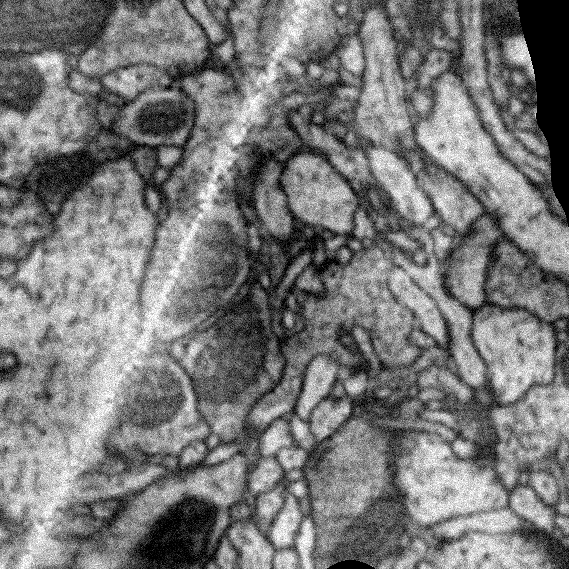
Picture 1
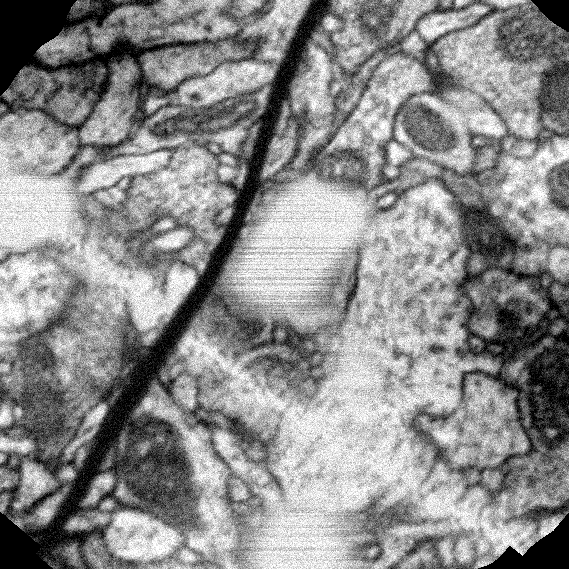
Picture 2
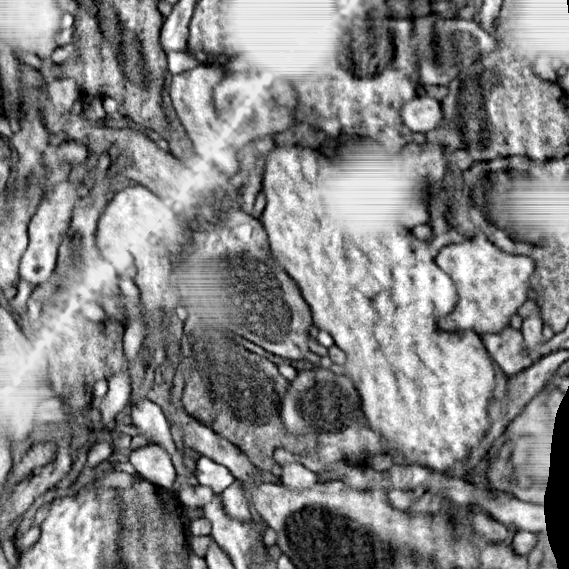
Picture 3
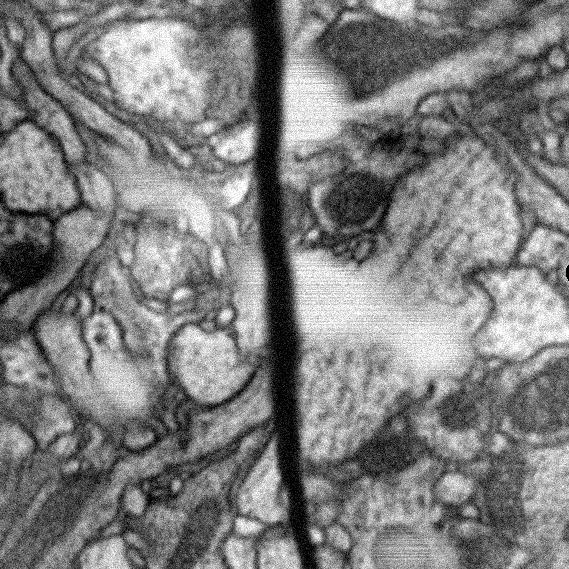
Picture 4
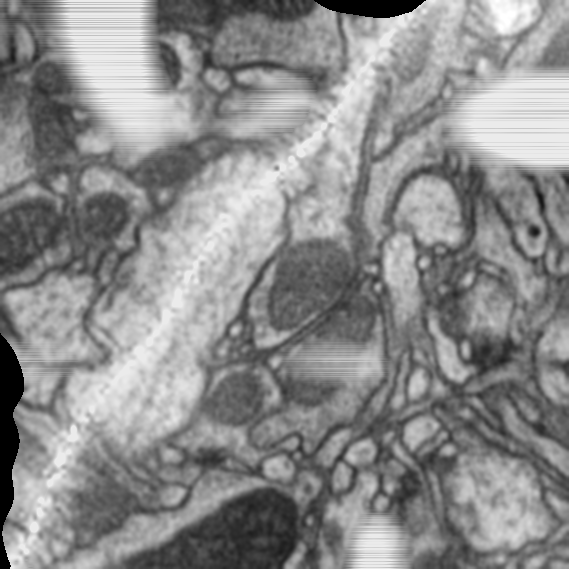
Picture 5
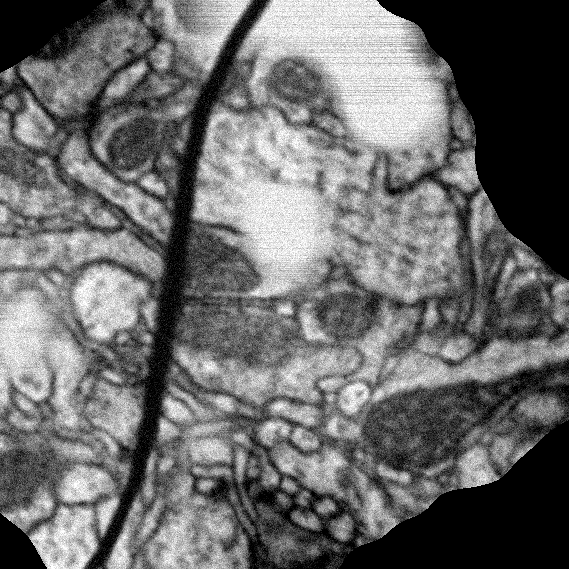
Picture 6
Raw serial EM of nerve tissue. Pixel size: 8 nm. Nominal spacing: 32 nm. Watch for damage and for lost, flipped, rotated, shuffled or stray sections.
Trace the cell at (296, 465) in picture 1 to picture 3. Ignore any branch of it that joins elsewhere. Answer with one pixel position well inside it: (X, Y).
(195, 497)

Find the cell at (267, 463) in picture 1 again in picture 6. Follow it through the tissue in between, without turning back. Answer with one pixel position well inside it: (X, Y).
(303, 439)

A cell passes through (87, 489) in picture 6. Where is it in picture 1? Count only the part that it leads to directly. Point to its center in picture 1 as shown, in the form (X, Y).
(464, 280)

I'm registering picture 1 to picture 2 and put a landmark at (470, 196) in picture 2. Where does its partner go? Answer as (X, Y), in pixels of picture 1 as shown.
(94, 151)

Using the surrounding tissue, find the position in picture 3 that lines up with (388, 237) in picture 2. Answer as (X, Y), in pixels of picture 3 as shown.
(287, 224)

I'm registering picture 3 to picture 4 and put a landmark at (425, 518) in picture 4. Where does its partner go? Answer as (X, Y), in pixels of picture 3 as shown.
(395, 87)

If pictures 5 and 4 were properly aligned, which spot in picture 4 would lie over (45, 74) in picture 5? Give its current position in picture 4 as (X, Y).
(502, 555)

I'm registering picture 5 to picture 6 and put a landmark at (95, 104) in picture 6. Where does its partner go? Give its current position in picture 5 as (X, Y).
(300, 75)

